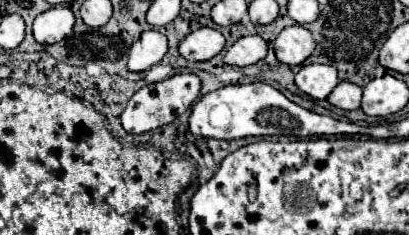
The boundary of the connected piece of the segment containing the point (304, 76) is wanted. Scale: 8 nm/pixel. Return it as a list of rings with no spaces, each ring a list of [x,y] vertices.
[[[305,64],[295,74],[295,84],[301,92],[309,94],[315,100],[325,100],[331,90],[339,84],[337,70],[325,64]]]

